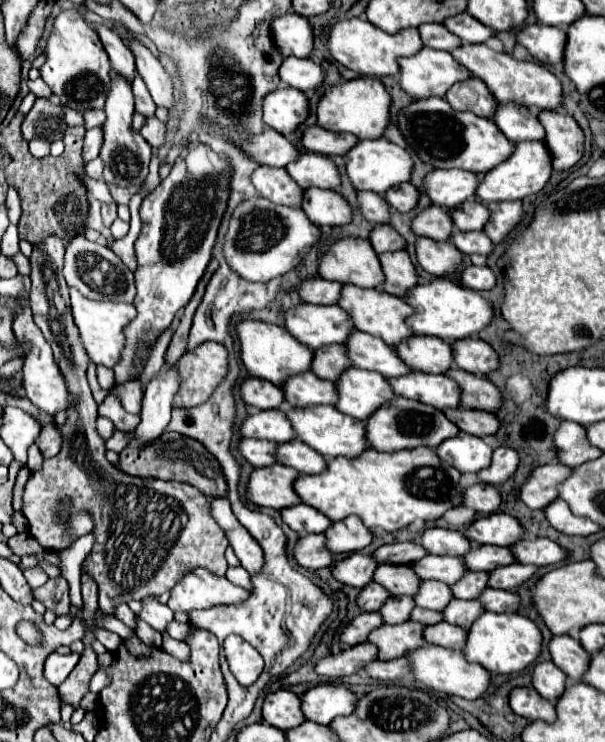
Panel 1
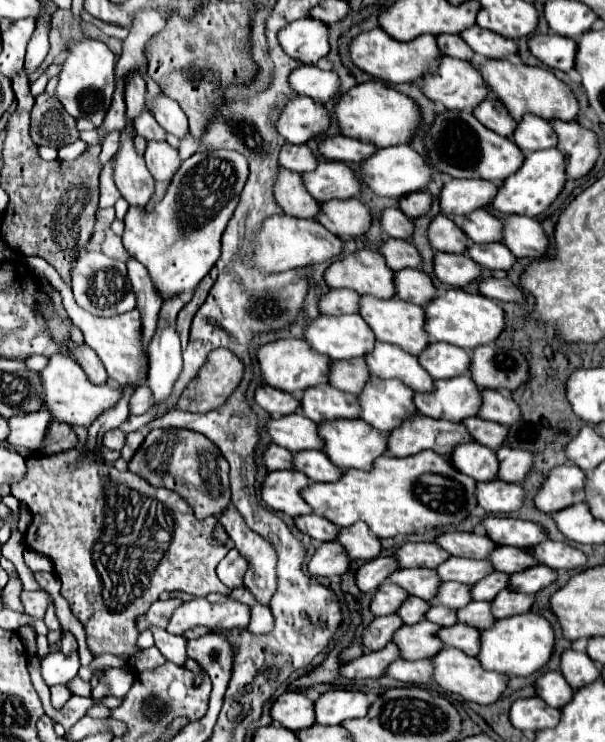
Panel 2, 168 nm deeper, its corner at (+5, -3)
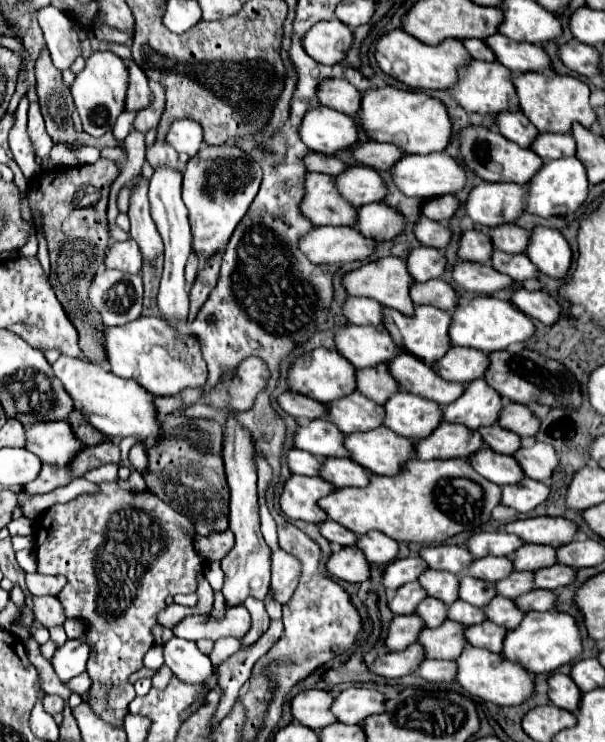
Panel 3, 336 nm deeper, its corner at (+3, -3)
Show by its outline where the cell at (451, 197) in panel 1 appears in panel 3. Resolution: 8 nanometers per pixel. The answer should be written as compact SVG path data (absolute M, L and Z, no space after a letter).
M483 181L469 193L465 203L467 215L487 229L515 223L525 213L523 191L527 191L527 187L515 183Z

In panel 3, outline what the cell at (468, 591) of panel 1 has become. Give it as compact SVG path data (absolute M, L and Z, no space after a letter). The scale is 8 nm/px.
M513 571L509 577L497 581L497 595L517 599L519 595L531 591L533 585L533 571Z

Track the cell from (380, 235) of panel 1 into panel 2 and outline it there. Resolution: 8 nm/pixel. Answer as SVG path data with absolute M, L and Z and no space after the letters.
M387 239L385 243L381 243L379 251L385 257L387 267L393 271L399 271L405 267L419 267L421 263L417 249L405 239Z

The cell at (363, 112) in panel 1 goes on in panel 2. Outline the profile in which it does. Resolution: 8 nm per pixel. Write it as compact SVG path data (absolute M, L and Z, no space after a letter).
M369 81L341 93L335 105L335 121L339 125L341 135L345 137L369 141L375 147L389 147L407 143L411 139L411 133L419 123L419 109L403 93L383 85L381 81Z

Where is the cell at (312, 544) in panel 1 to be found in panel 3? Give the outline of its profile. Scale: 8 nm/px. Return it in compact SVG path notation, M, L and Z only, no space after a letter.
M341 547L327 561L327 571L329 575L349 583L363 583L371 577L371 567L359 547Z

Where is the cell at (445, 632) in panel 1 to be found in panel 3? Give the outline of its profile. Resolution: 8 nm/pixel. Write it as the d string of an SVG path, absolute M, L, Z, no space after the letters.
M491 621L479 623L479 625L473 625L473 627L465 629L465 639L467 639L469 645L483 647L483 649L489 649L489 651L495 651L495 653L503 651L501 645L503 645L505 635L507 635L507 629L497 627Z

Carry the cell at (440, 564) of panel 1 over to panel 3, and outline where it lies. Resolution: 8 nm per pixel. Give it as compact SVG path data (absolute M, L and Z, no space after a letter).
M481 557L481 559L473 559L473 563L465 569L465 573L473 575L477 579L495 583L495 581L507 577L513 569L515 567L509 557Z

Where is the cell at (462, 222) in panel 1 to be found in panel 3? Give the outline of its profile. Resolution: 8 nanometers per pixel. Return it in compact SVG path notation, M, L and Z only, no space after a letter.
M501 225L491 229L491 241L495 245L495 249L517 255L517 253L525 253L527 245L529 245L529 231L517 227L517 225Z

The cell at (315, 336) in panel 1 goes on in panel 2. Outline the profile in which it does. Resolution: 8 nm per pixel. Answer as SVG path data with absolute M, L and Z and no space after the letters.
M319 315L303 327L305 341L329 359L351 359L367 355L375 337L361 315Z

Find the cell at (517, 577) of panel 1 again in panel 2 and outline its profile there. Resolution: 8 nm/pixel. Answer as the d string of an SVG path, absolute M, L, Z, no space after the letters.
M537 565L537 567L531 567L529 571L519 571L517 575L511 575L509 589L519 591L519 593L537 593L539 589L553 583L555 577L557 575L553 569L545 565Z

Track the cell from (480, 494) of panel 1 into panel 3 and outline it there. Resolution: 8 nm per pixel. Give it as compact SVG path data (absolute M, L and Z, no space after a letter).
M525 477L521 483L503 487L501 503L517 509L519 513L527 513L535 509L539 503L543 503L549 497L549 493L551 493L551 487L547 483Z

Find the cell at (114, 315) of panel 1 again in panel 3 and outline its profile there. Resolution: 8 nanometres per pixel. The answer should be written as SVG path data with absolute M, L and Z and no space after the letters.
M139 317L121 327L105 329L105 349L111 371L123 379L135 379L153 395L169 397L183 389L203 389L207 383L207 367L197 349L191 347L193 339L183 337L177 329L167 327L163 319Z

